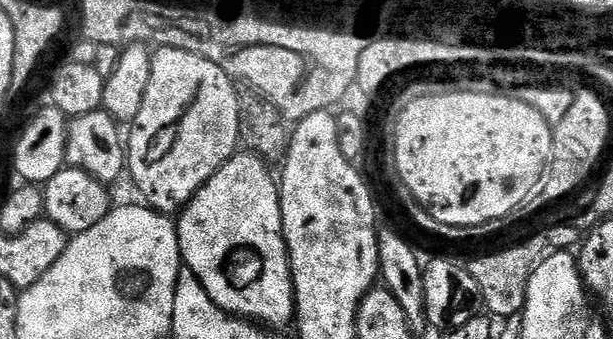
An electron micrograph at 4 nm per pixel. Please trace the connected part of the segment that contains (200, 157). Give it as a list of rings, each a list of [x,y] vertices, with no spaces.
[[[163,46],[152,55],[145,102],[141,102],[135,123],[130,125],[125,136],[129,180],[131,176],[136,190],[150,207],[164,214],[182,210],[195,197],[197,190],[201,190],[201,186],[205,186],[209,178],[213,178],[213,174],[217,174],[217,170],[232,160],[241,148],[239,140],[241,144],[245,121],[239,107],[236,81],[221,70],[221,66],[214,64],[210,55],[198,56],[197,52]]]

